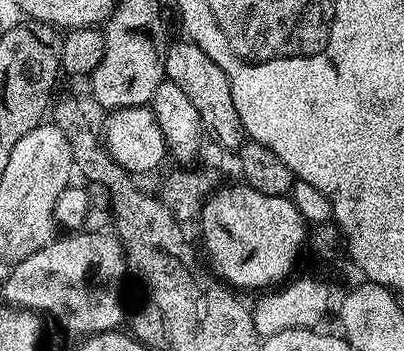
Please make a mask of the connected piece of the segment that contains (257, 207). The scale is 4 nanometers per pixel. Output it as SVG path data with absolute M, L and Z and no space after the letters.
M245 183L212 193L202 209L201 223L202 241L217 276L242 289L266 291L285 282L308 241L308 223L289 196L264 195Z

